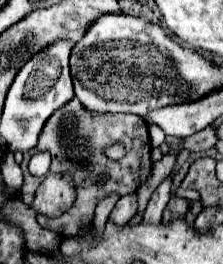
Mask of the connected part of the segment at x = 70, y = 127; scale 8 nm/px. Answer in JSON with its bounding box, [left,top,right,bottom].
[21,97,153,237]

